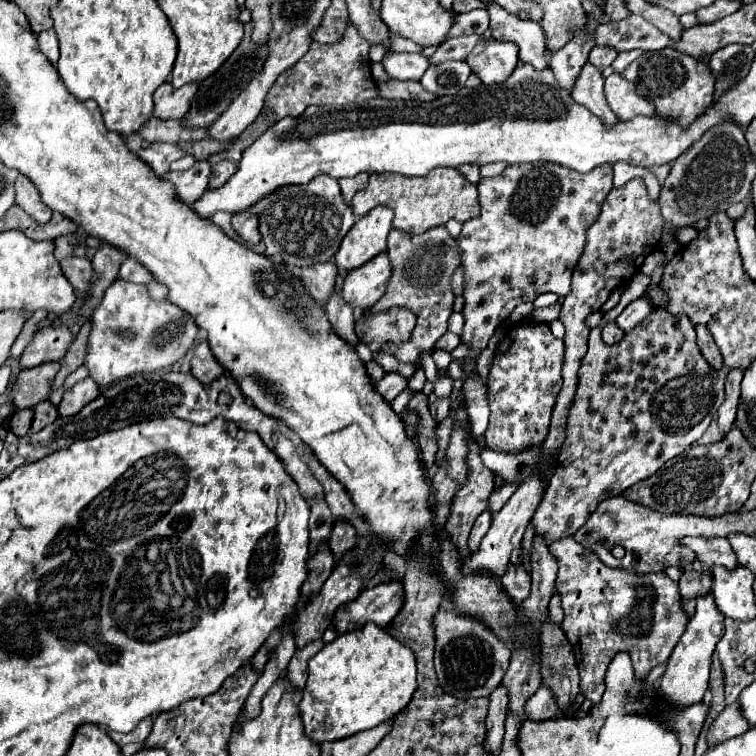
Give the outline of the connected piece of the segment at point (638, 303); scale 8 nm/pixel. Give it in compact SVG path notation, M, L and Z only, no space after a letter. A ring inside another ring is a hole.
M644 297L634 299L616 319L616 325L624 331L630 333L642 319L646 319L652 313L652 307L648 305L648 301L644 301Z

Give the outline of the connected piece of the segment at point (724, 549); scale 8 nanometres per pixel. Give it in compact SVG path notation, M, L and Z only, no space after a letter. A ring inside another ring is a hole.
M684 537L680 539L680 545L690 547L706 571L710 571L712 565L724 565L732 569L738 563L730 543L724 537Z

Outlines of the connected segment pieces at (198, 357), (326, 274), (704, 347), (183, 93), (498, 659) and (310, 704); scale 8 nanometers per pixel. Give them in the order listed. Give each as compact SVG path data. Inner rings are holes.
M202 341L196 351L194 351L194 357L192 357L192 375L202 381L204 385L212 383L214 379L222 377L224 375L224 369L220 367L220 363L214 359L210 347L206 341Z
M328 261L328 263L316 263L316 265L302 267L300 279L304 281L304 287L308 287L312 297L324 305L324 301L328 299L328 293L332 293L332 289L334 289L336 265L332 261Z
M696 325L696 335L698 335L698 347L704 355L704 359L714 367L714 369L722 369L722 355L720 355L720 349L718 345L714 343L714 337L712 333L708 331L706 325Z
M162 83L154 91L154 117L160 121L166 119L182 119L192 103L192 97L196 93L198 85L184 85L180 89L172 89L170 83Z
M446 603L434 615L434 637L436 637L436 653L434 665L438 673L440 687L458 699L472 699L472 697L488 697L502 681L512 647L502 643L490 629L486 629L480 621L472 617L464 617L454 613L454 609Z
M376 625L338 635L310 663L310 675L300 701L304 733L314 743L338 741L358 731L378 727L408 705L416 691L416 661L412 649Z

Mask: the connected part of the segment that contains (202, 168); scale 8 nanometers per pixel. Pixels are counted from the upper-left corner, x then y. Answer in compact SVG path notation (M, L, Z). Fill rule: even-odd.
M196 161L186 171L172 171L172 173L166 173L162 177L168 179L176 187L180 201L184 201L186 205L192 205L208 189L210 173L212 173L212 167L208 161Z

